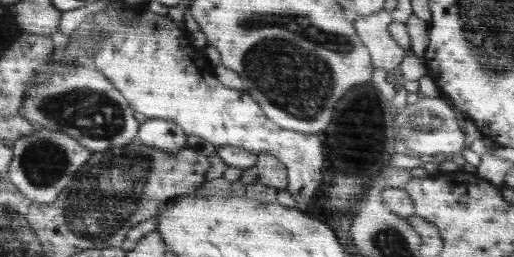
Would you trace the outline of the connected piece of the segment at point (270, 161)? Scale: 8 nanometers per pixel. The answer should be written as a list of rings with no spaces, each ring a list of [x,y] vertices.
[[[263,152],[257,155],[253,167],[242,171],[240,179],[243,185],[261,183],[277,190],[286,189],[288,173],[286,167],[273,154]]]

